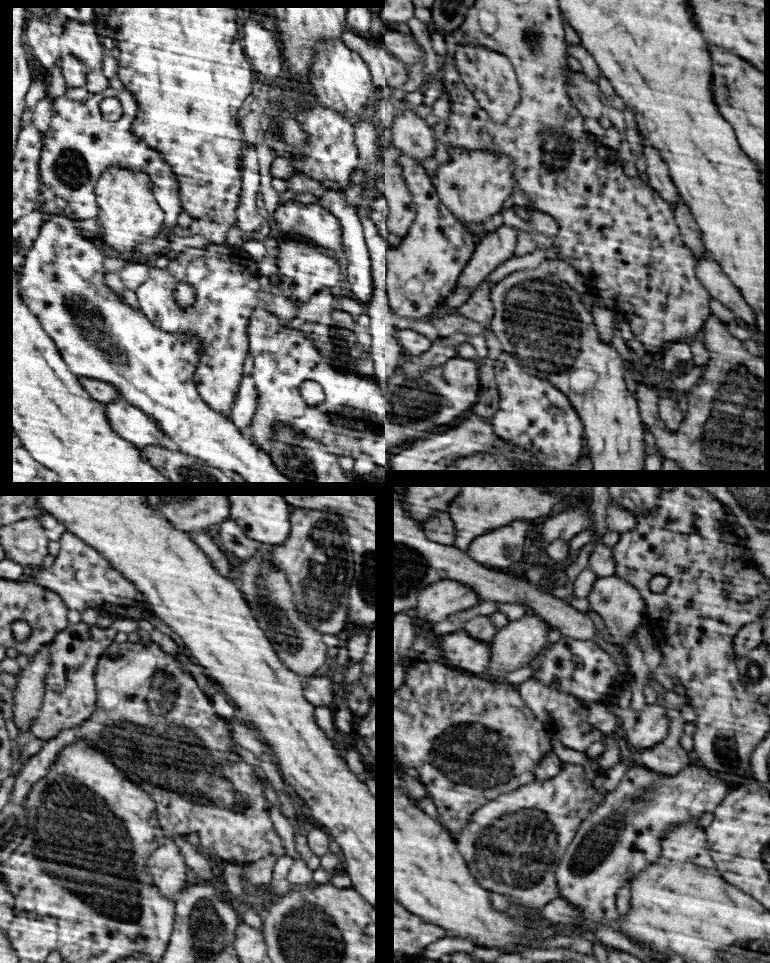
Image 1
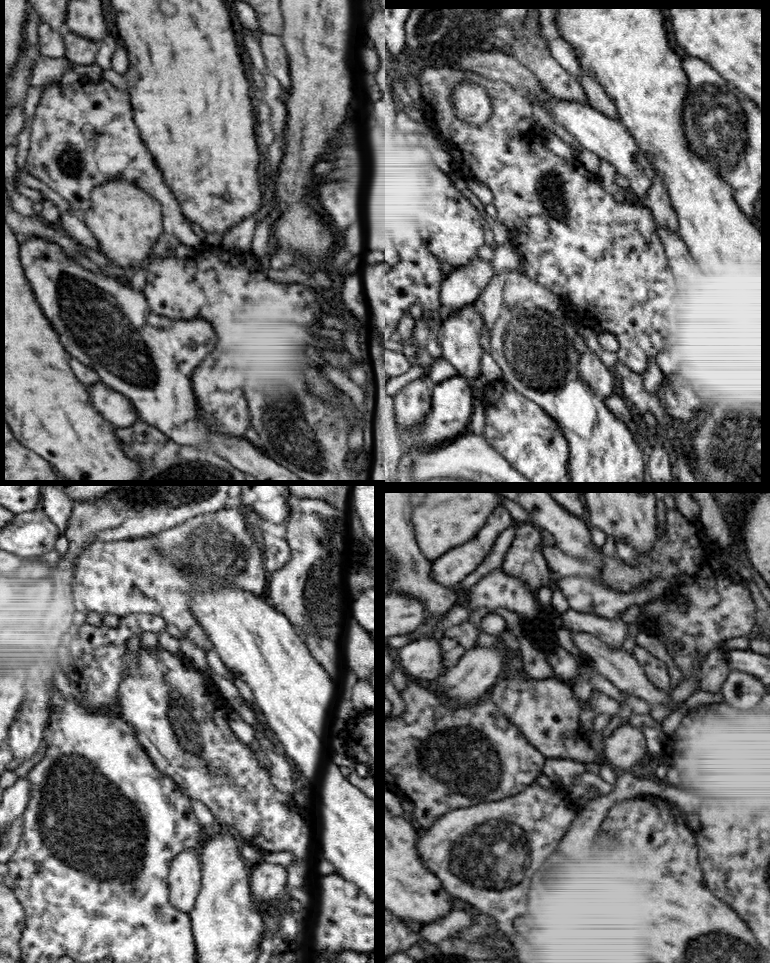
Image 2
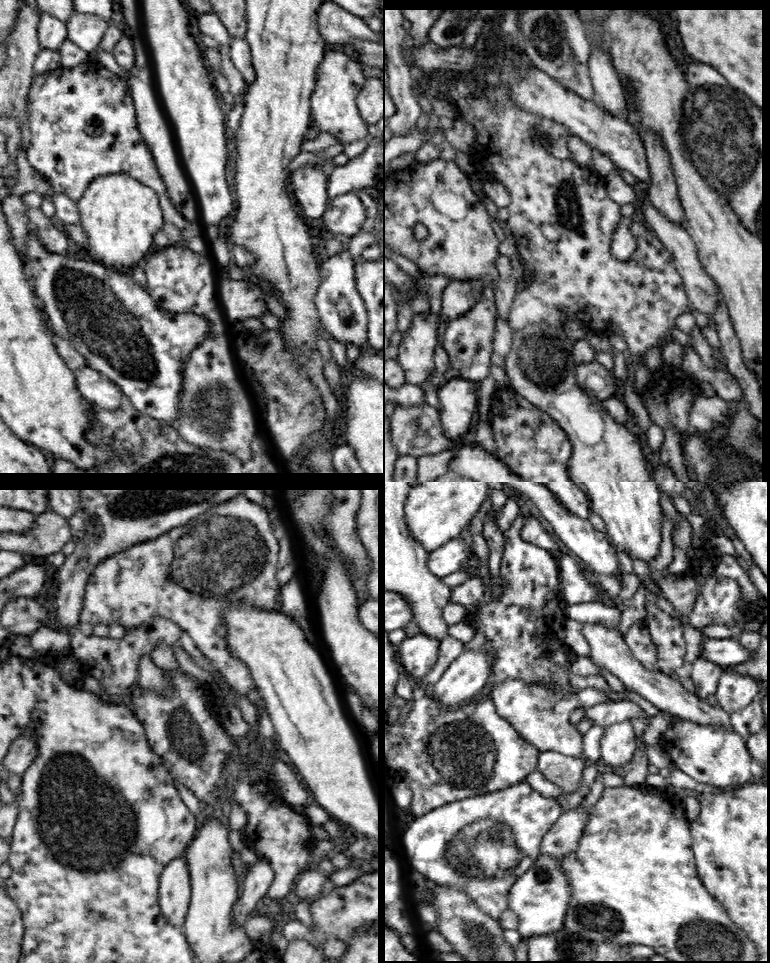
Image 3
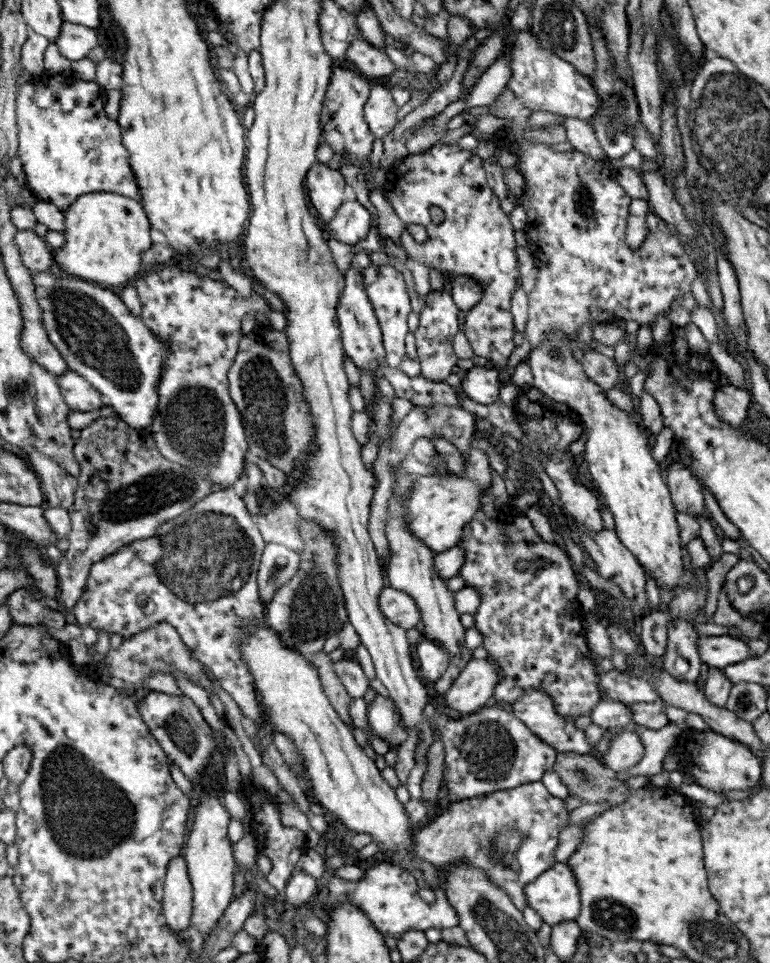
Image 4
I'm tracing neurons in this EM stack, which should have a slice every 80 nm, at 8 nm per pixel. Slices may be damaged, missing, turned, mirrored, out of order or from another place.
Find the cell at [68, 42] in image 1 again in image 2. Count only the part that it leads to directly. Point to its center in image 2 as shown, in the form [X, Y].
[87, 17]

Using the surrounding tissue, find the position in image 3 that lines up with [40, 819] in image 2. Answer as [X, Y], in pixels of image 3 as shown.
[38, 822]

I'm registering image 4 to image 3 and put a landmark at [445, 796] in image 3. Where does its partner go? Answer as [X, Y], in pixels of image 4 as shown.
[468, 792]

